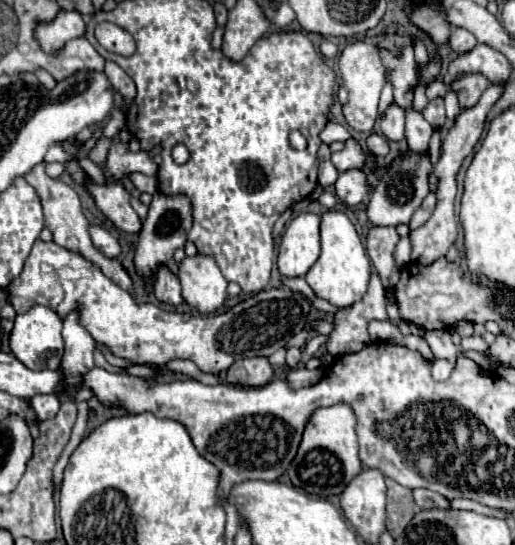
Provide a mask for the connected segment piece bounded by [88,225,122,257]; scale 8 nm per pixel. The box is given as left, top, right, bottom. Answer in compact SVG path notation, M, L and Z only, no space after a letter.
M90 225L90 237L92 237L92 243L98 251L102 251L104 255L110 255L110 257L118 257L120 255L120 243L116 237L112 237L104 227L98 227L98 225Z

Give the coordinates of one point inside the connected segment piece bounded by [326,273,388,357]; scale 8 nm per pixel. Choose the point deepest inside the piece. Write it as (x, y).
(349, 335)

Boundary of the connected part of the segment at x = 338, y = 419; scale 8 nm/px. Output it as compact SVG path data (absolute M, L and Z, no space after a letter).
M346 403L318 407L310 415L310 421L306 423L306 429L302 433L302 441L298 445L298 453L286 471L292 485L318 497L332 497L340 495L350 479L354 479L360 471L362 463L358 459L356 415L352 407Z

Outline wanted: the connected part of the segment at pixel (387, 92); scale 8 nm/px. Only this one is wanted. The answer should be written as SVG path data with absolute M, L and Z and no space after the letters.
M386 74L386 84L381 92L380 102L379 102L379 114L380 116L388 105L393 102L393 86L391 84L390 75Z

